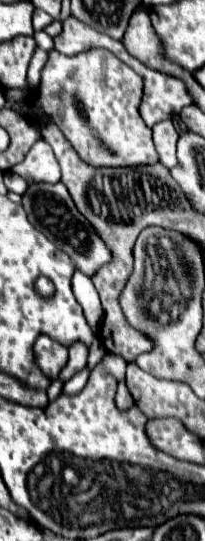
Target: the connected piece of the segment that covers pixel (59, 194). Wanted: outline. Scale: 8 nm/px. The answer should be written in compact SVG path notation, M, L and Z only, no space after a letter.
M30 183L28 189L22 195L22 207L30 219L30 223L42 231L58 249L62 249L70 259L74 261L76 269L84 275L94 275L102 263L110 261L110 251L98 239L94 229L88 225L88 221L78 213L74 201L68 195L68 189L64 183Z

